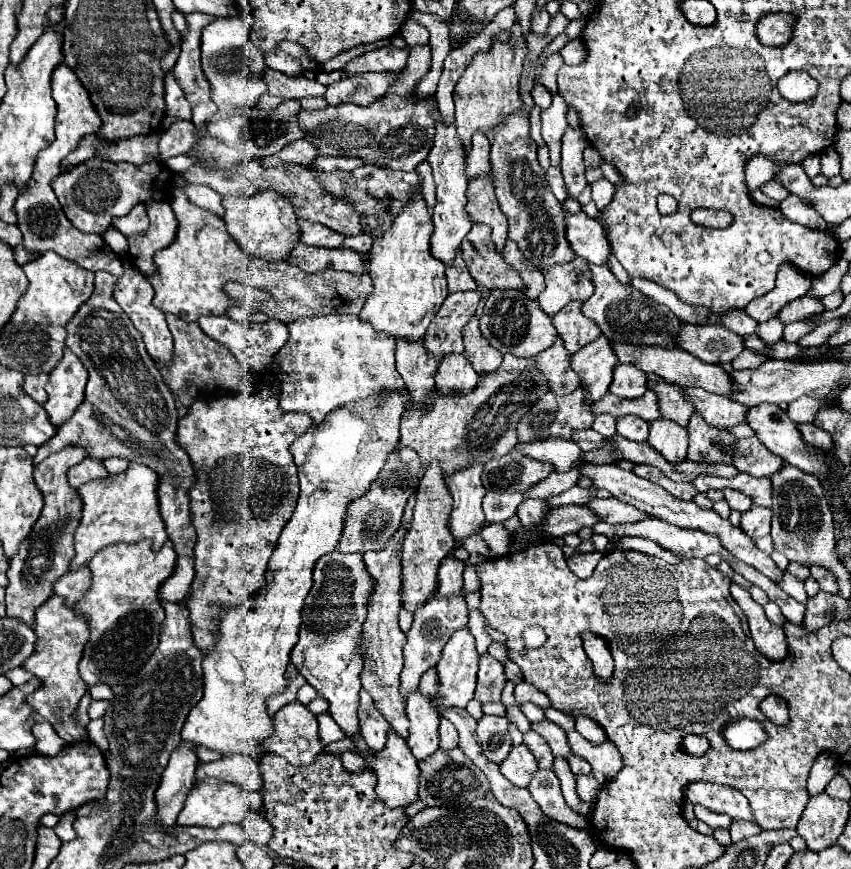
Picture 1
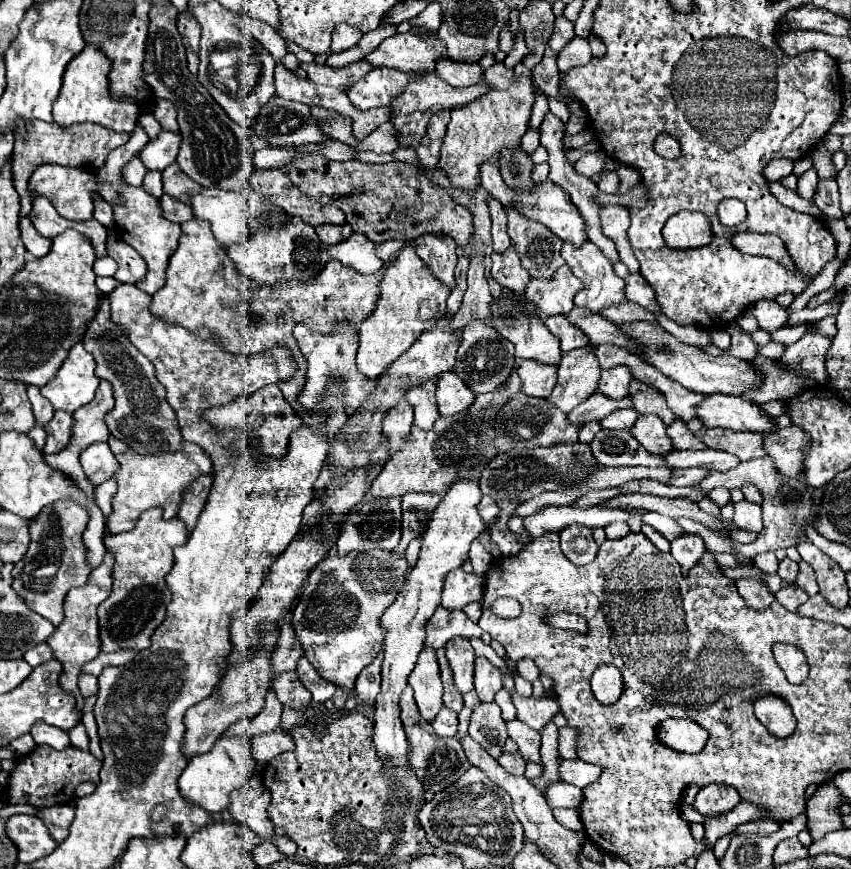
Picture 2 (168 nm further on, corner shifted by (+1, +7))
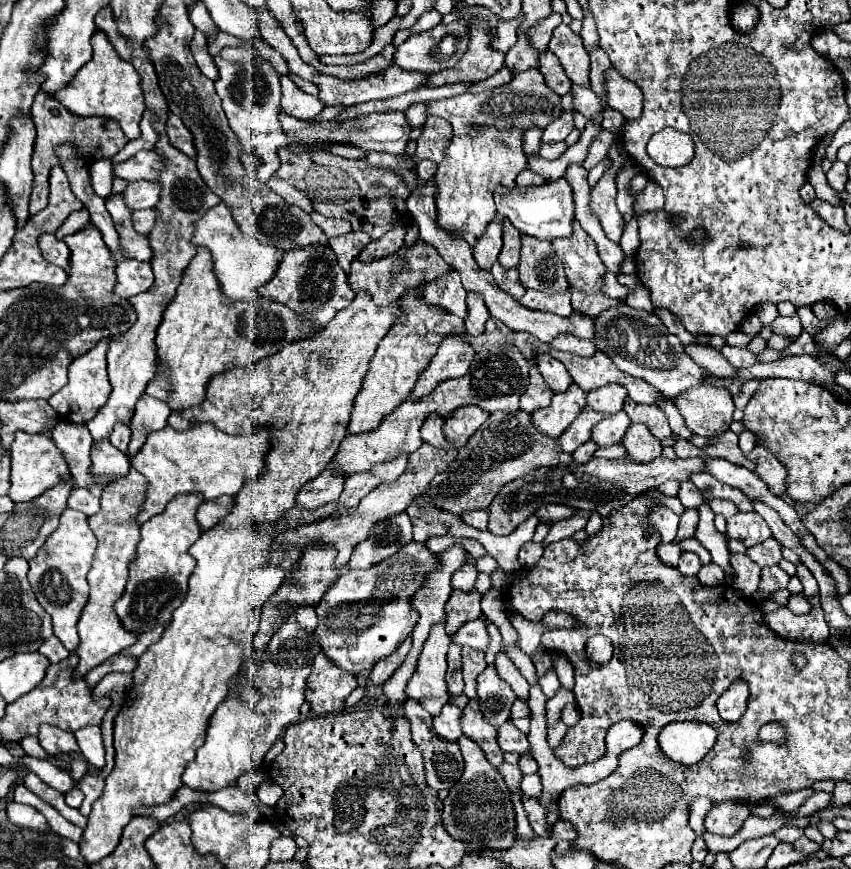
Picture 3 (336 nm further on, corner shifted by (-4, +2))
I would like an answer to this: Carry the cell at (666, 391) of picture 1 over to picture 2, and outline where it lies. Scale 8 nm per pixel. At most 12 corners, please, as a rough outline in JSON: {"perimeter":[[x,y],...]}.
{"perimeter":[[631,381],[631,407],[639,415],[653,413],[665,425],[675,421],[663,395]]}

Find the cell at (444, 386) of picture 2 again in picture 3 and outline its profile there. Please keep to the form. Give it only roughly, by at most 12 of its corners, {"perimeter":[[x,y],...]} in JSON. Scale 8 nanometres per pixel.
{"perimeter":[[460,406],[444,422],[444,436],[456,446],[486,422],[488,412]]}

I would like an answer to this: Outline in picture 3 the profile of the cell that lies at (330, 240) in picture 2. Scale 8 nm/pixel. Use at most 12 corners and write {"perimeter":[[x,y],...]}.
{"perimeter":[[348,232],[330,240],[338,264],[350,262],[370,242],[368,234]]}

